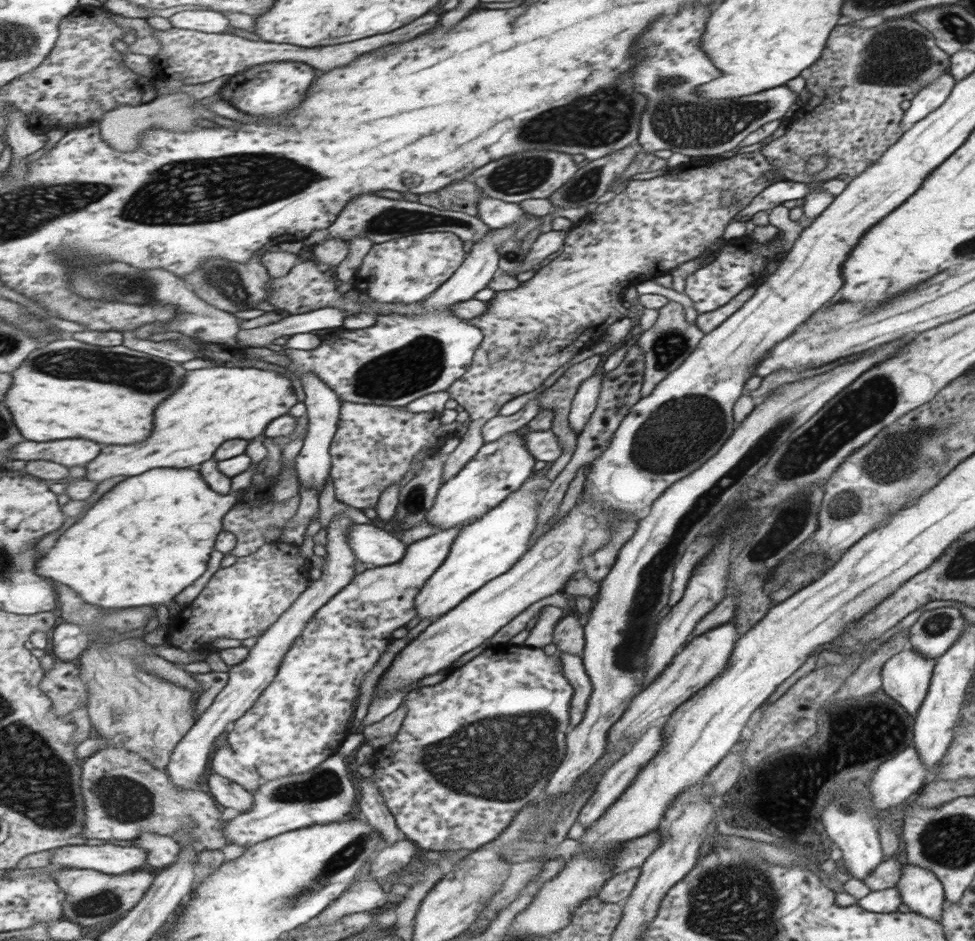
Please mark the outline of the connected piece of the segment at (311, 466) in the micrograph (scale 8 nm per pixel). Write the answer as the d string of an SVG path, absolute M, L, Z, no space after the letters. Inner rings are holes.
M316 372L302 374L301 382L306 395L303 401L306 406L305 414L310 418L310 425L303 440L303 447L295 458L296 470L300 486L315 488L320 495L327 479L332 479L332 456L330 448L338 429L342 404L340 396L326 382L323 382L321 377L316 375Z

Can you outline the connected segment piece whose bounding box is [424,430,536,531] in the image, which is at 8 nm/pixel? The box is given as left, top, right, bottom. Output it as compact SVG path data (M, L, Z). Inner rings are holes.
M523 431L510 432L493 442L484 442L469 463L453 479L445 481L437 491L433 505L424 521L445 530L469 524L491 512L495 507L523 487L527 478L533 475L533 463L536 461L527 452Z

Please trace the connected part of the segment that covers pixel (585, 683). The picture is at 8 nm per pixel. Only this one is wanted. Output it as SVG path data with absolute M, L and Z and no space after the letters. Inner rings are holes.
M557 652L557 655L560 660L560 673L573 689L571 702L569 702L569 724L573 728L579 724L583 711L586 710L586 704L592 691L590 680L584 671L581 656L561 652Z

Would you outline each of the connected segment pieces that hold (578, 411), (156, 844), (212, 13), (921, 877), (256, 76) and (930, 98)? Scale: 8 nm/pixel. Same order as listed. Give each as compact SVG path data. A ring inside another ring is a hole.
M603 372L590 376L579 386L577 394L574 395L573 402L570 404L569 422L570 427L577 434L581 432L590 414L596 409L603 377Z
M147 833L133 839L132 844L146 850L147 862L155 868L169 867L181 859L182 847L171 836Z
M183 10L167 20L168 27L207 32L230 33L232 30L229 18L215 10Z
M903 857L900 860L901 876L894 887L901 902L911 912L940 922L945 903L941 881L929 869L909 864Z
M280 61L257 65L245 73L233 75L220 93L226 100L238 110L260 116L287 115L288 112L298 108L308 96L311 82L318 78L317 69L302 61Z
M943 73L925 88L922 88L910 100L910 107L902 115L901 131L905 133L915 123L925 118L937 107L941 107L947 95L953 90L955 80L949 73Z

